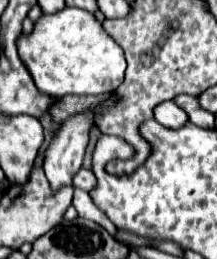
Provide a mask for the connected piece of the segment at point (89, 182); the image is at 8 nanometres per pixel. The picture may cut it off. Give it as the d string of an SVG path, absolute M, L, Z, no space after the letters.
M82 168L82 170L74 176L74 188L80 188L80 190L90 192L90 190L94 190L94 186L96 186L96 176L94 176L92 170Z

